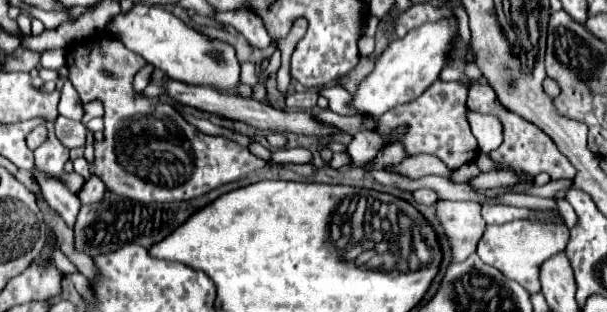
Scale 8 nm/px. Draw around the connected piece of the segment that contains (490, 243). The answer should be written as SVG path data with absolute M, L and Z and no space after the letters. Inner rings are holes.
M513 220L501 226L487 226L479 246L477 254L485 264L495 266L507 278L517 280L527 292L539 290L539 266L543 260L547 260L551 254L557 254L559 250L565 250L569 238L567 226L549 226L549 224L535 224L529 220Z

